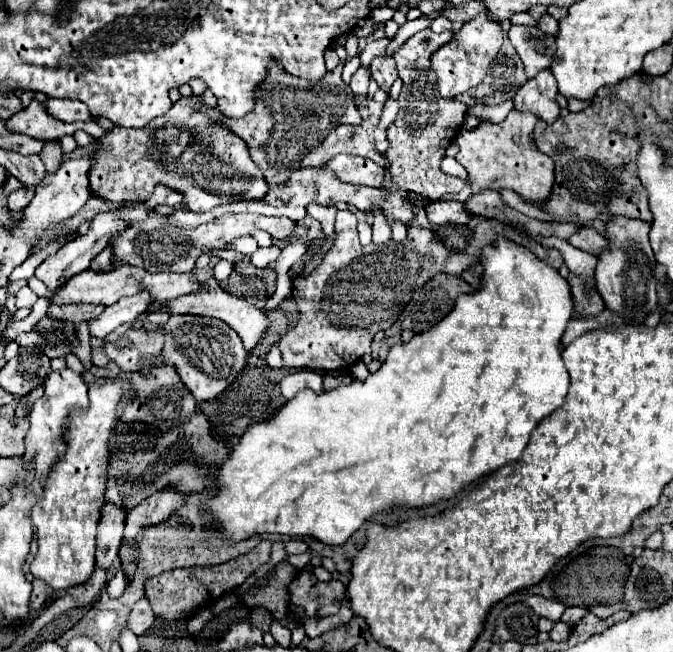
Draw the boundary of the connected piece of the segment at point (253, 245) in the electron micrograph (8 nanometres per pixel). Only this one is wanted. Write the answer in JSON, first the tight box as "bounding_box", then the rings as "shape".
{"bounding_box":[228,236,259,255],"shape":[[[249,236],[240,237],[236,241],[232,241],[232,245],[228,245],[228,249],[236,249],[243,255],[252,255],[259,248],[257,242]]]}

